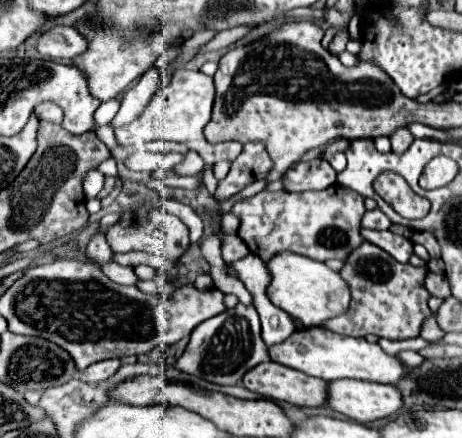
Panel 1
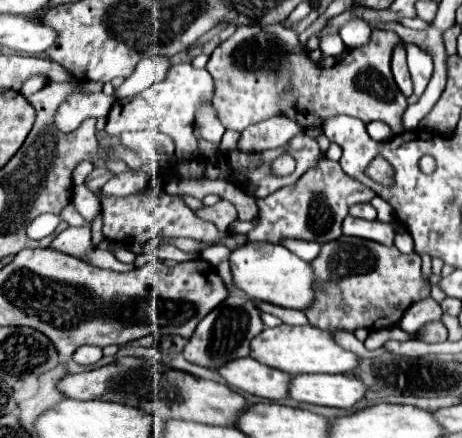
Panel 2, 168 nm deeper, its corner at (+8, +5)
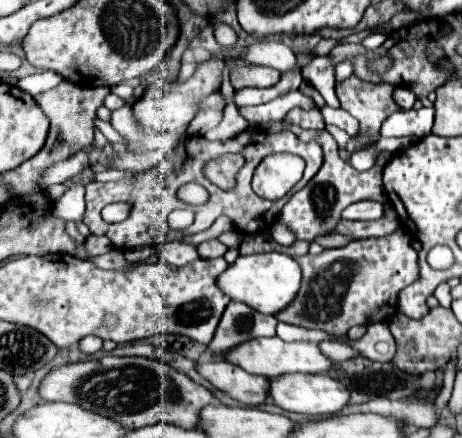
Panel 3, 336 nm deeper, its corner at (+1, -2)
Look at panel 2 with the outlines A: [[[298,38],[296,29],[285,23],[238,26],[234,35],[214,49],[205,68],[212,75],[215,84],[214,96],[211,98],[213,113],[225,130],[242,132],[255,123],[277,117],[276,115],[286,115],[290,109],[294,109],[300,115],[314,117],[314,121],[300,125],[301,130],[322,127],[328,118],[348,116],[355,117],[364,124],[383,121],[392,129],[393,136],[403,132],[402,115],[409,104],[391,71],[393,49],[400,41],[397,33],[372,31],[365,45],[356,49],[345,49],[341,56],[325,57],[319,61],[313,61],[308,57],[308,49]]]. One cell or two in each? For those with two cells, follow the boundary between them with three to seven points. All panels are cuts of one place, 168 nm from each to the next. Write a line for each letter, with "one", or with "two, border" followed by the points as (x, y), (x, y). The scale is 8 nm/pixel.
A: one

